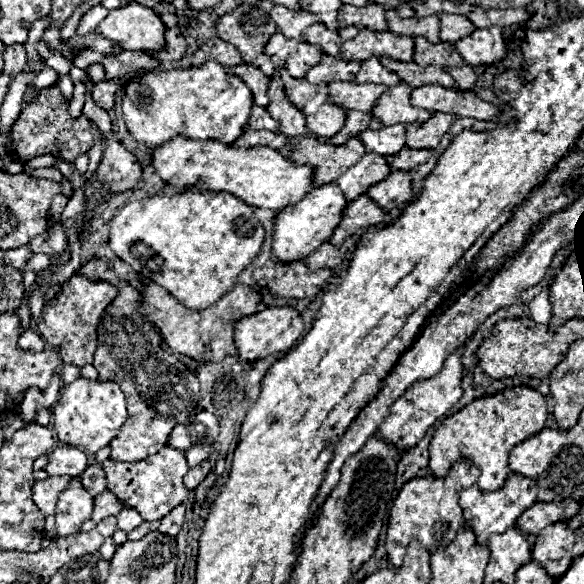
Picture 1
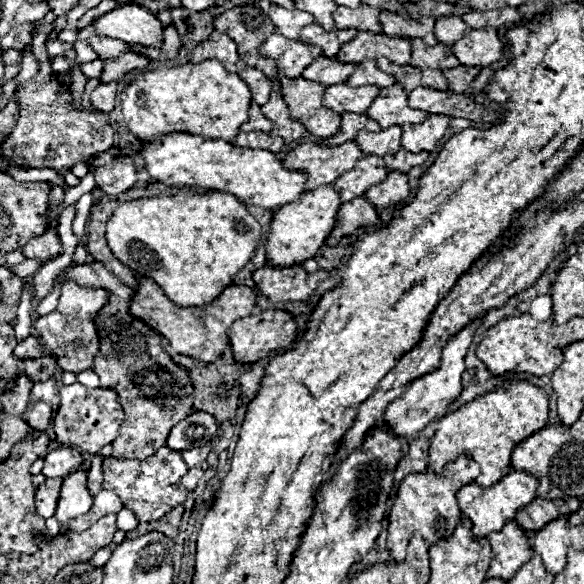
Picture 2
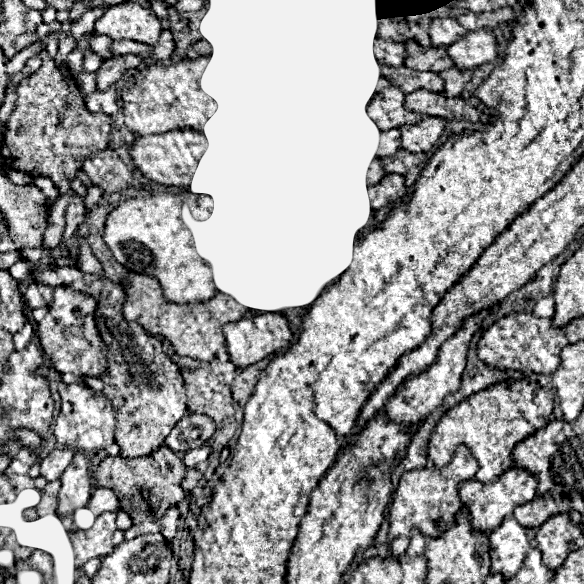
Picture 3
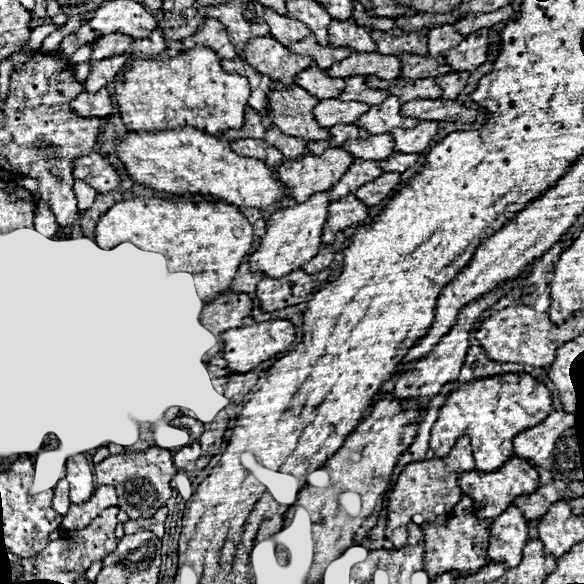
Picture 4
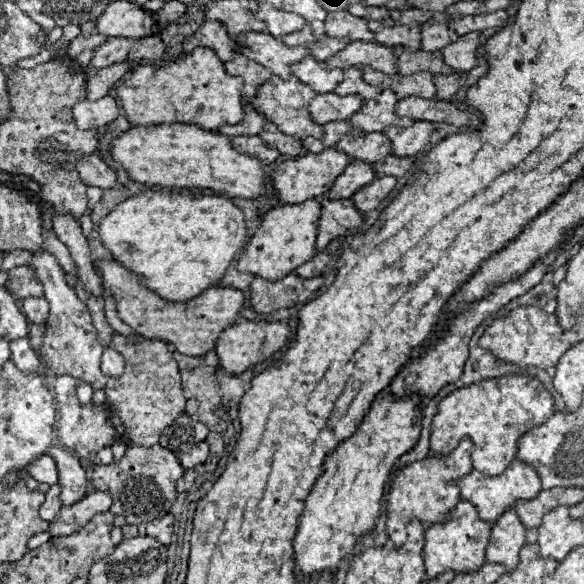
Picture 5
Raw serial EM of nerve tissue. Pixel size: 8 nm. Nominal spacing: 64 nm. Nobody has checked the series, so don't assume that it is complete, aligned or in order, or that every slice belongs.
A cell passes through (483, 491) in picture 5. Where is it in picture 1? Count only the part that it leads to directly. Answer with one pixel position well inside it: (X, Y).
(488, 513)

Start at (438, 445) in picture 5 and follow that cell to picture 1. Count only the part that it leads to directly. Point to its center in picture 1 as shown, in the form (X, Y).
(488, 428)

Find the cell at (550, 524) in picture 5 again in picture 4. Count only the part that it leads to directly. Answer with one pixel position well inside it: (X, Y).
(561, 529)

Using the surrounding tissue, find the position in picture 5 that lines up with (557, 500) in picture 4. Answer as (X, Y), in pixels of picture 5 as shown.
(556, 508)

